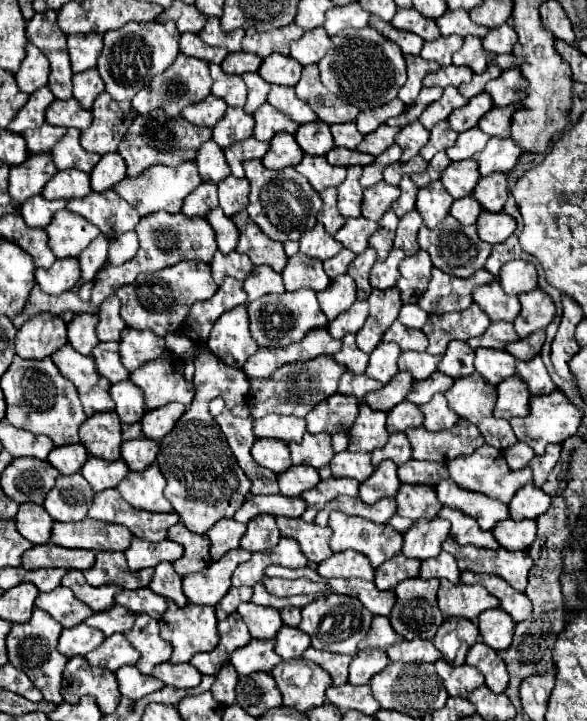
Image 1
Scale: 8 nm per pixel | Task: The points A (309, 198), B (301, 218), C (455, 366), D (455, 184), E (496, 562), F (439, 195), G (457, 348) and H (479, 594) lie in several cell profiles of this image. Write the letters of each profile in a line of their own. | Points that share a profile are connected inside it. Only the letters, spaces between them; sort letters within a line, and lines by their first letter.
A B
C G
D
E
F
H

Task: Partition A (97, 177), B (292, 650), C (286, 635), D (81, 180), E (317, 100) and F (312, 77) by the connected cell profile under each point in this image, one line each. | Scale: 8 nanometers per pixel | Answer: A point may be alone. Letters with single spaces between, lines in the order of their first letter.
A
B C
D
E F

